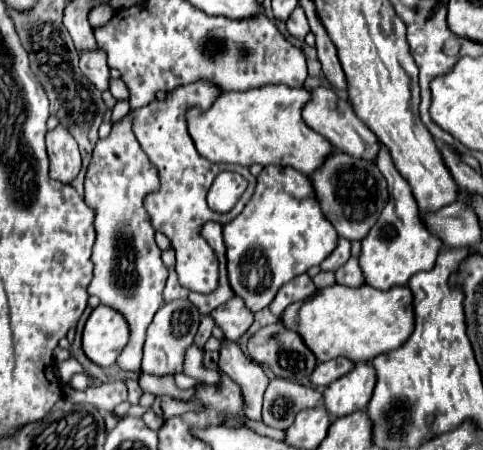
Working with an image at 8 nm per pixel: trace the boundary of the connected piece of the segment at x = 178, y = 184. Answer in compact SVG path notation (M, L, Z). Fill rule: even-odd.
M198 81L198 83L188 83L182 87L176 87L174 91L168 93L164 101L152 101L140 109L130 109L132 117L132 127L138 143L146 151L146 155L152 159L152 163L160 171L160 189L146 199L146 209L152 217L152 225L156 231L164 233L174 247L176 253L176 273L178 279L184 287L196 291L196 293L210 293L218 287L218 263L216 255L208 247L208 243L200 237L200 229L208 221L218 221L218 223L228 223L232 221L248 203L248 199L254 193L256 187L256 177L248 171L248 167L234 167L234 165L214 165L208 159L204 159L194 143L192 137L188 135L186 127L186 111L188 107L200 107L208 109L220 89L210 83L210 81ZM222 171L236 171L240 173L246 181L248 187L242 195L242 199L228 211L228 213L216 213L206 205L206 193L216 179L218 173Z

